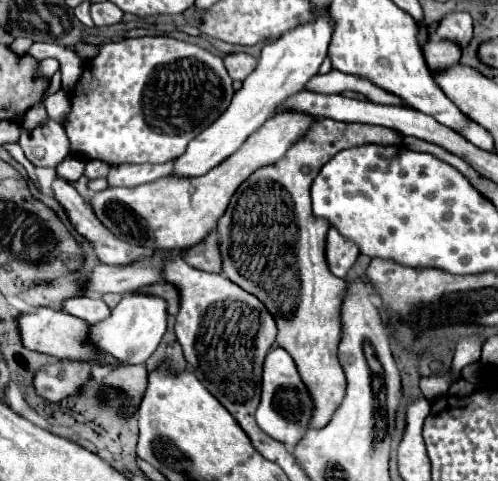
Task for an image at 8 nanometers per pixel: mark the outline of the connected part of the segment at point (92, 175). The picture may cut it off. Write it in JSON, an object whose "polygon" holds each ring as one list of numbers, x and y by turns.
{"polygon":[[86,161,86,169,84,175,88,179,96,179,96,177,106,177,110,171,110,165,102,163,102,161]]}

